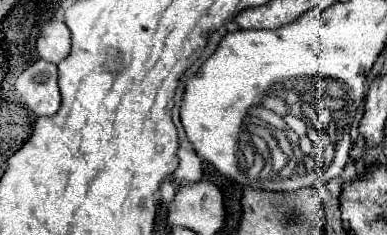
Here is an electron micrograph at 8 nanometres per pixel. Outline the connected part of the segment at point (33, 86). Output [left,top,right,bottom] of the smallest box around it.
[17,59,61,117]

